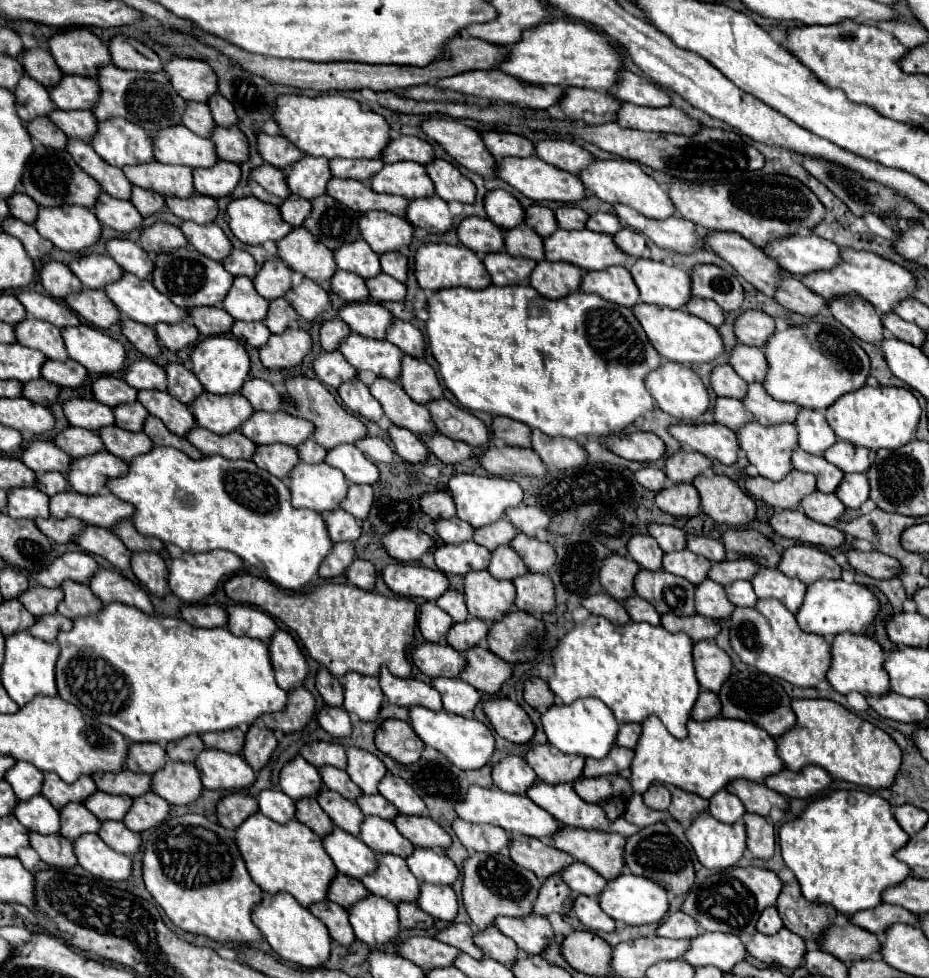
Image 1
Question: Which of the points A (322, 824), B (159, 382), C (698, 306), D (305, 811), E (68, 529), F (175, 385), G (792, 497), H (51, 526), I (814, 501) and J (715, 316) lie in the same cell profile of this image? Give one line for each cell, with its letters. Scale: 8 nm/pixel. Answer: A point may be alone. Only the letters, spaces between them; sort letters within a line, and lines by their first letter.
A D
B
C J
E H
F
G
I

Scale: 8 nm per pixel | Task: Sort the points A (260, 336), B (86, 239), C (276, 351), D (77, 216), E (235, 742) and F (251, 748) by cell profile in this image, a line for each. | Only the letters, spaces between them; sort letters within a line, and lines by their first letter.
A
B D
C
E
F

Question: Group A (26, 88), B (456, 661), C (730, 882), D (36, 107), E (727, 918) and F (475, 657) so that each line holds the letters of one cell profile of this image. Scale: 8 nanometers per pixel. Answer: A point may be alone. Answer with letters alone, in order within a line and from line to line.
A D
B
C E
F

